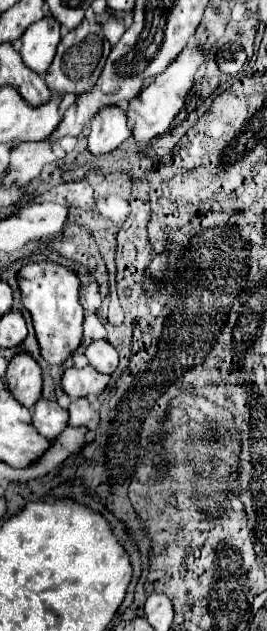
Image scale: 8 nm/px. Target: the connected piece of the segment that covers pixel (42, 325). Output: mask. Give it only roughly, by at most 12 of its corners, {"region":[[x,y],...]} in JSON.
{"region":[[29,262],[17,282],[49,364],[81,344],[79,278]]}

